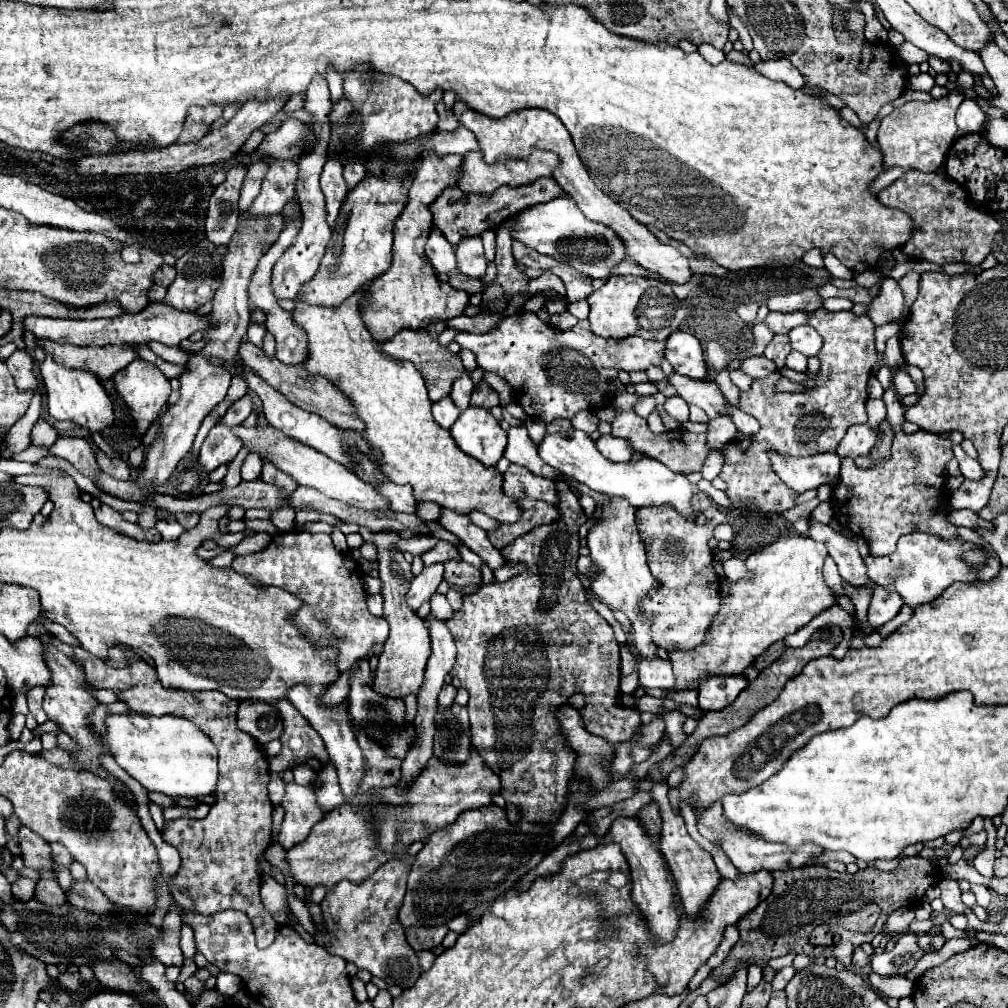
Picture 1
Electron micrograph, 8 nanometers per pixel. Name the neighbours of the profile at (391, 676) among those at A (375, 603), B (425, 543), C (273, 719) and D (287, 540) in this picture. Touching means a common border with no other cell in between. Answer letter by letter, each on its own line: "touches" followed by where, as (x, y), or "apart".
A: touches (383, 603)
B: touches (396, 547)
C: apart
D: touches (388, 629)

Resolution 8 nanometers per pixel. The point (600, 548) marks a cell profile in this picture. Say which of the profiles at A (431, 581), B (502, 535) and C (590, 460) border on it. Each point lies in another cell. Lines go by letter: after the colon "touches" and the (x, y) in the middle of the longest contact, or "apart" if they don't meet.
A: apart
B: apart
C: touches (625, 499)

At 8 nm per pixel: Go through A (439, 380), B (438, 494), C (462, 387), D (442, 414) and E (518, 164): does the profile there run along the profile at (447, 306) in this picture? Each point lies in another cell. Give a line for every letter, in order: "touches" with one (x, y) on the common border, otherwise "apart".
A: touches (403, 330)
B: touches (363, 320)
C: apart
D: apart
E: touches (460, 171)

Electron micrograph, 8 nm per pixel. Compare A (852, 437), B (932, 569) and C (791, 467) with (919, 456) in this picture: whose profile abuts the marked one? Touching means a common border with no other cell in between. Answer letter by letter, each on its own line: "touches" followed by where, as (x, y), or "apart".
A: touches (849, 457)
B: touches (910, 533)
C: touches (840, 468)

